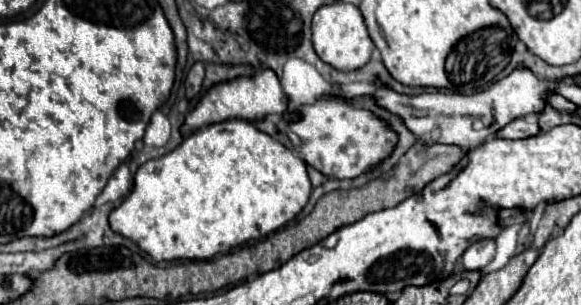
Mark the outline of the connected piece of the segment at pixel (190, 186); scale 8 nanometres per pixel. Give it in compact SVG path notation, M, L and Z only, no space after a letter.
M229 119L201 127L165 157L143 163L135 173L133 189L123 203L111 211L109 223L113 231L135 241L155 261L201 261L229 253L241 243L257 239L257 231L265 237L285 227L307 205L309 195L311 181L301 157L249 121Z

